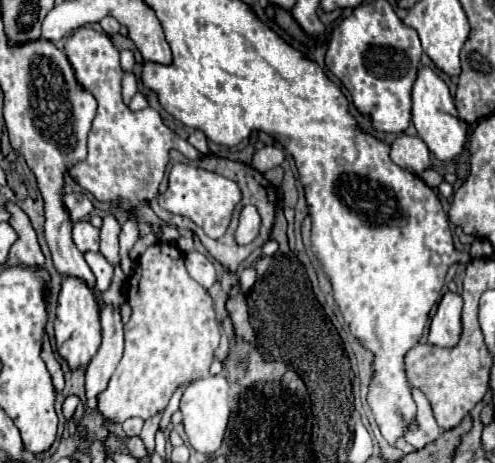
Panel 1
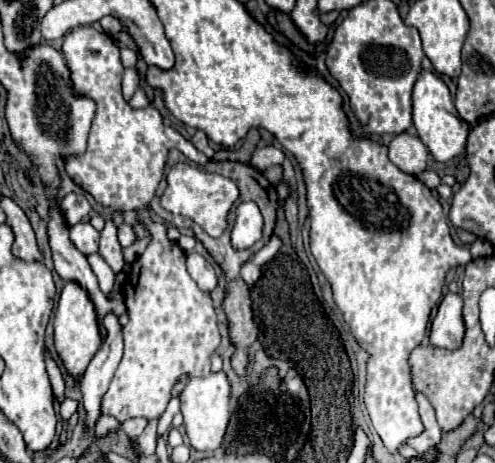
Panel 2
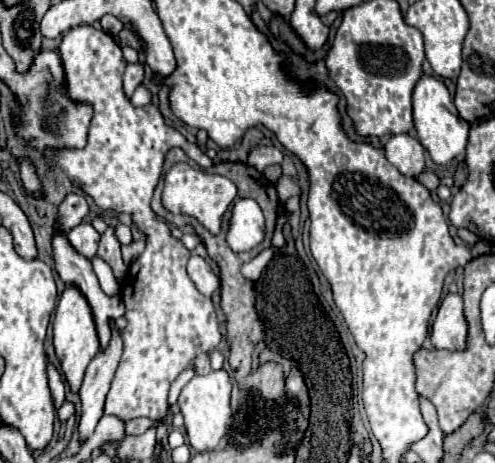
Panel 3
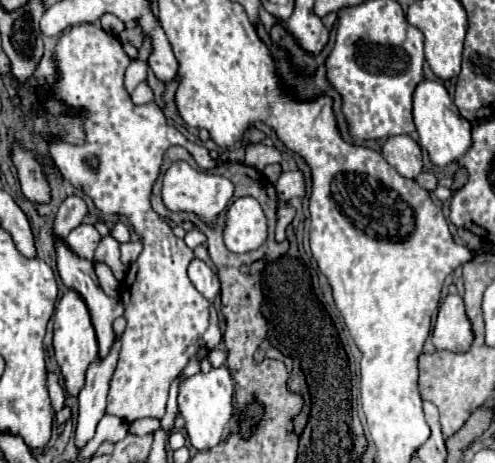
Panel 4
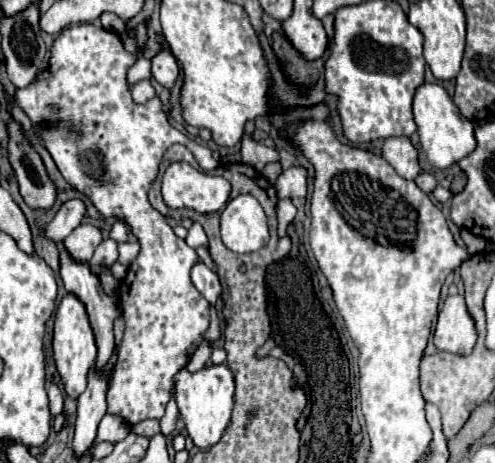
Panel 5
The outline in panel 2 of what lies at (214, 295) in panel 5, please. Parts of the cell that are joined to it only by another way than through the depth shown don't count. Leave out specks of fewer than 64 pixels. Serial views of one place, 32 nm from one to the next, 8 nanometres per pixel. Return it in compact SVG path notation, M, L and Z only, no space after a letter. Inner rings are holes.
M188 252L186 266L188 266L188 274L192 276L192 280L196 280L196 284L204 292L210 292L218 284L218 278L214 274L212 264L204 256L200 256L198 252Z

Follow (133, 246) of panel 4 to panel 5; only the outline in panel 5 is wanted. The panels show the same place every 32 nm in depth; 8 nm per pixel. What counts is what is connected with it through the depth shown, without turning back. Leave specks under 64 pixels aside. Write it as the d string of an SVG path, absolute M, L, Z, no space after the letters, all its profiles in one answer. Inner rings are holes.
M124 242L124 244L118 246L118 252L120 252L120 258L118 258L118 260L120 260L124 266L128 266L128 264L138 256L140 244L138 244L138 242Z

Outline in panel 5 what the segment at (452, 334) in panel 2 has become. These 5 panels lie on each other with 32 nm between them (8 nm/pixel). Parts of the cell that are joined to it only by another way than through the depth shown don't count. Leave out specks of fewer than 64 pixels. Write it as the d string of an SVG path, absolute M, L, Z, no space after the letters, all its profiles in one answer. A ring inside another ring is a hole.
M448 296L434 328L434 346L452 354L468 354L476 342L476 330L462 296Z

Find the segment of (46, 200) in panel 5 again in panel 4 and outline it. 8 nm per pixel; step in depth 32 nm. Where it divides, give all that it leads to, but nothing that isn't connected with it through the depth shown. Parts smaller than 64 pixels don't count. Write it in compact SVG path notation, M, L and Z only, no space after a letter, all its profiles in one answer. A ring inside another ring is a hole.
M16 146L12 152L12 160L18 168L22 194L32 202L48 202L50 200L50 188L48 188L48 182L42 174L40 164L36 162L36 158L28 150L22 150Z

